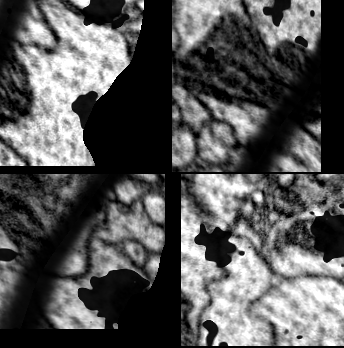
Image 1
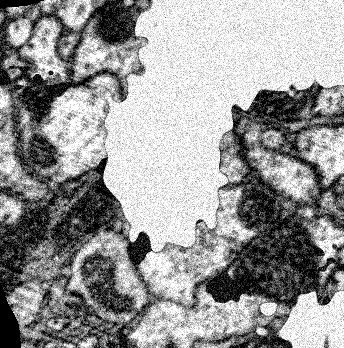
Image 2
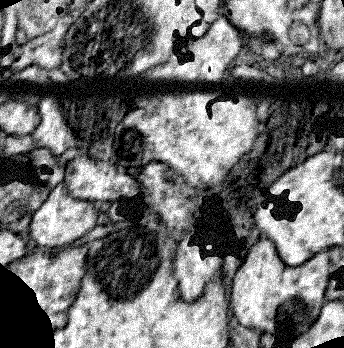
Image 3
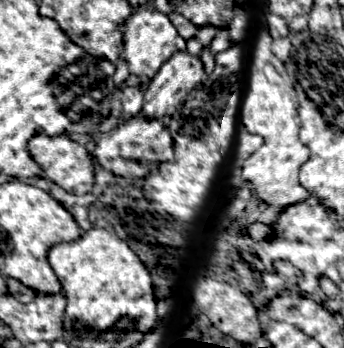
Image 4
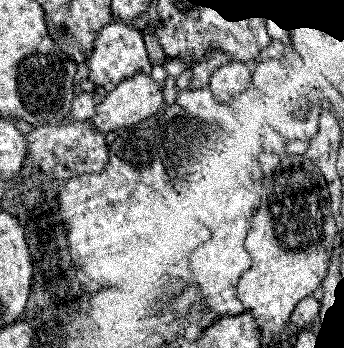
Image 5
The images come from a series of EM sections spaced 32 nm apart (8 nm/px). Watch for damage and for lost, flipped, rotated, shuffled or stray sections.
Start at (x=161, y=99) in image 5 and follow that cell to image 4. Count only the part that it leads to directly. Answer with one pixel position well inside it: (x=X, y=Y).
(x=179, y=77)

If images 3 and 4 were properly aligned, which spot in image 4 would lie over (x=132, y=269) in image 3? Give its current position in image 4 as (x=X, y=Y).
(x=74, y=95)

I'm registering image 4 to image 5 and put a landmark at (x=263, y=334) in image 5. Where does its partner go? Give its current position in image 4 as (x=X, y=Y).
(x=336, y=211)

